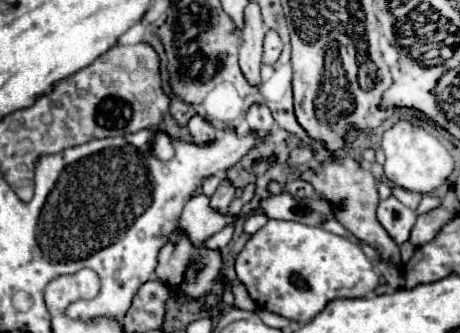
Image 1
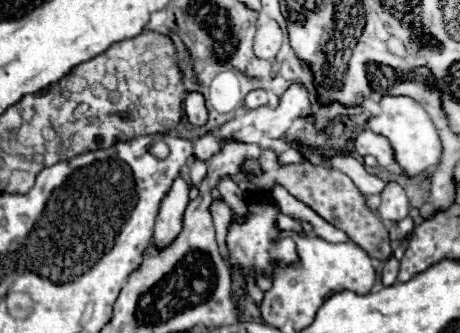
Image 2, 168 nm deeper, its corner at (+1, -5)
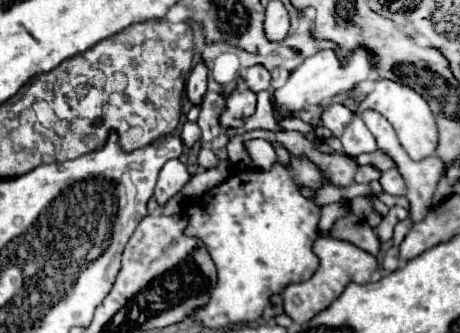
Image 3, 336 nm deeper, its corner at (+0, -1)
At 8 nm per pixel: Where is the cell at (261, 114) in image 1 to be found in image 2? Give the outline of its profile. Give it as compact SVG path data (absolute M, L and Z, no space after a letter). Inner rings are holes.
M251 90L247 96L245 96L245 104L249 108L257 108L261 104L267 104L267 92L265 90Z

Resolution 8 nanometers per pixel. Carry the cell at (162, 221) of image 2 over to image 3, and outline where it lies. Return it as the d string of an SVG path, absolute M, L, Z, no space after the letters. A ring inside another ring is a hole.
M168 160L160 170L156 190L154 190L154 198L158 200L158 206L166 206L166 202L174 194L178 194L188 180L190 180L190 174L186 166L180 160Z

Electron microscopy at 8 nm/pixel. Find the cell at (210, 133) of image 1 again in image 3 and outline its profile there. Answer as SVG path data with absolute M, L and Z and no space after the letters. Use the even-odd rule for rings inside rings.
M196 64L186 82L186 94L194 106L202 106L206 94L206 80L208 80L208 68L204 64Z

